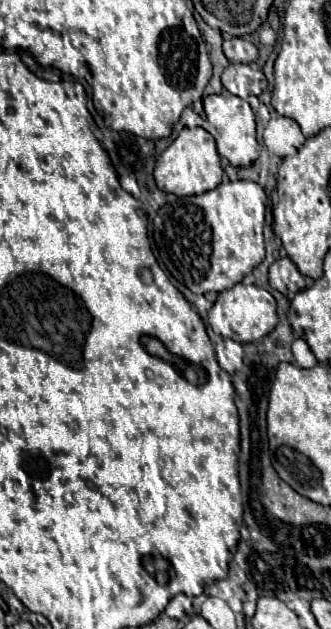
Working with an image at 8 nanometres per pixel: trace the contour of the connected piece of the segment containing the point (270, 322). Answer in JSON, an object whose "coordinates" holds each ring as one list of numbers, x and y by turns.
{"coordinates":[[237,284,229,290,223,290,208,313,208,323,212,330,225,338,231,338,236,342,255,342,263,336,267,336,277,326,277,302,275,298,251,284]]}

